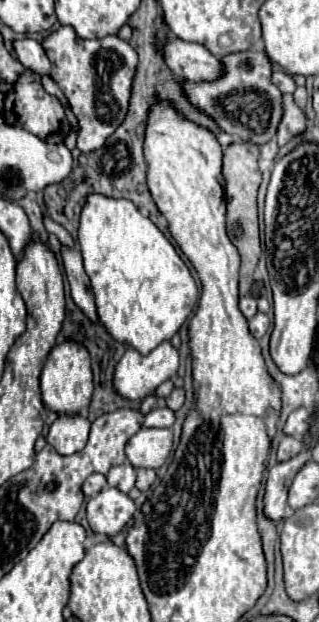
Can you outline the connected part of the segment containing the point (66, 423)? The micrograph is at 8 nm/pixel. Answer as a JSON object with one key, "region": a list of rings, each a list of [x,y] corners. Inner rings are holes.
{"region":[[[60,415],[46,437],[46,441],[60,453],[60,455],[74,455],[84,449],[90,433],[90,421],[82,415]]]}

